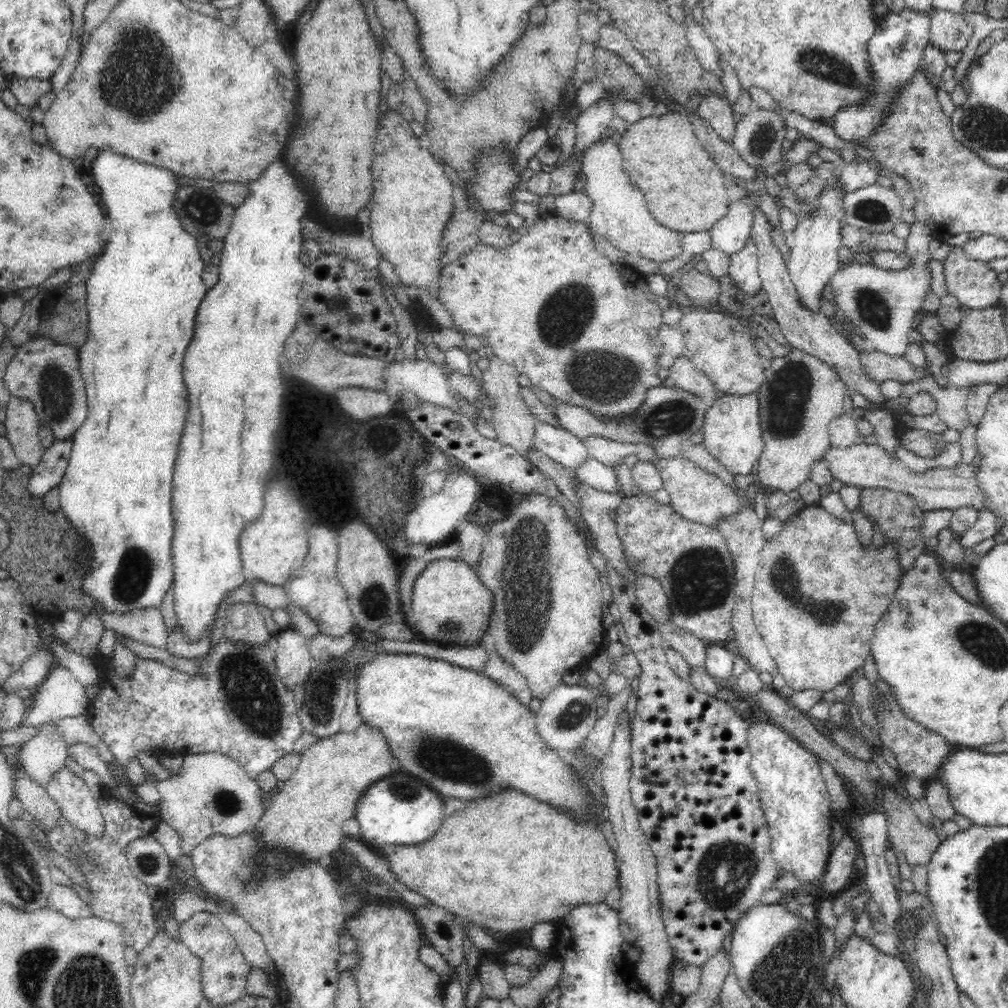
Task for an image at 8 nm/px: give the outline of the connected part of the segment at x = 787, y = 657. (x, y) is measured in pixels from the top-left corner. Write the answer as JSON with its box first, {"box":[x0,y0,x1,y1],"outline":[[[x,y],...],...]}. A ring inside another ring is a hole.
{"box":[751,505,905,693],"outline":[[[820,505],[805,506],[795,517],[786,521],[782,532],[764,543],[760,566],[758,566],[758,570],[755,573],[753,593],[751,594],[754,624],[757,631],[761,634],[769,653],[776,661],[779,673],[782,674],[785,684],[793,688],[795,692],[808,689],[820,690],[823,693],[830,692],[838,684],[842,684],[854,670],[856,671],[860,666],[863,667],[867,656],[871,652],[872,636],[875,633],[876,623],[891,605],[904,574],[905,571],[901,569],[898,563],[898,549],[895,548],[895,544],[891,544],[891,540],[884,540],[880,547],[875,547],[871,543],[864,548],[858,540],[853,523],[845,523],[843,520],[833,517],[830,512]]]}

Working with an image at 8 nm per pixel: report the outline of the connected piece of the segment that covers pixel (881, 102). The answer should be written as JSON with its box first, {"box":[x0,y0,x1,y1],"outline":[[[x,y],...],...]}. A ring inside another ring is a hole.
{"box":[832,9,934,142],"outline":[[[904,9],[901,12],[890,11],[883,19],[876,21],[874,36],[868,40],[868,61],[873,73],[873,90],[866,100],[858,106],[840,108],[834,116],[832,127],[840,138],[849,142],[864,139],[871,135],[881,120],[889,113],[893,100],[900,88],[910,82],[914,72],[921,69],[921,58],[924,47],[929,43],[930,16],[934,9],[928,10],[928,16],[920,12]]]}

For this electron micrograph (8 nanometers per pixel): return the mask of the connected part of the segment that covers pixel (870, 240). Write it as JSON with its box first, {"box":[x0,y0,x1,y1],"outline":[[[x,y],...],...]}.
{"box":[841,223,906,254],"outline":[[[844,223],[841,229],[841,244],[847,246],[853,254],[856,252],[870,253],[872,250],[904,253],[906,250],[905,240],[896,237],[892,231],[874,233],[847,223]]]}

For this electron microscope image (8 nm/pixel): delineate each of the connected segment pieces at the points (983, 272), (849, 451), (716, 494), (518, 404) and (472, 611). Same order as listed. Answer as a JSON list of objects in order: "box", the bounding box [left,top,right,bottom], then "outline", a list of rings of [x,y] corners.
[{"box":[943,247,1002,310],"outline":[[[951,247],[943,266],[947,291],[952,296],[956,296],[962,306],[980,310],[998,305],[1002,285],[998,281],[997,272],[988,266],[988,262],[970,260],[964,256],[963,247]]]},{"box":[824,444,984,512],"outline":[[[852,444],[850,447],[831,447],[824,455],[832,476],[844,485],[859,488],[884,488],[902,492],[914,499],[922,511],[947,510],[952,512],[961,506],[972,506],[979,511],[984,506],[984,491],[978,487],[976,466],[960,465],[954,468],[934,468],[926,472],[912,472],[905,468],[896,457],[892,457],[878,444]]]},{"box":[653,456,744,526],"outline":[[[682,456],[653,462],[661,474],[663,488],[670,494],[671,507],[684,519],[706,526],[715,526],[720,519],[736,514],[744,508],[738,495],[719,477],[708,472],[706,467],[696,466]]]},{"box":[483,355,537,459],"outline":[[[496,355],[489,358],[489,366],[483,372],[483,389],[492,398],[492,426],[497,433],[497,440],[501,444],[512,446],[520,455],[528,459],[528,453],[536,450],[534,432],[537,420],[529,411],[528,406],[521,400],[518,385],[519,372],[516,367],[501,361]]]},{"box":[411,558,492,647],"outline":[[[440,558],[428,564],[416,578],[411,598],[416,622],[414,630],[442,647],[479,646],[482,636],[488,631],[488,622],[492,616],[492,593],[480,581],[477,570],[459,558]]]}]

